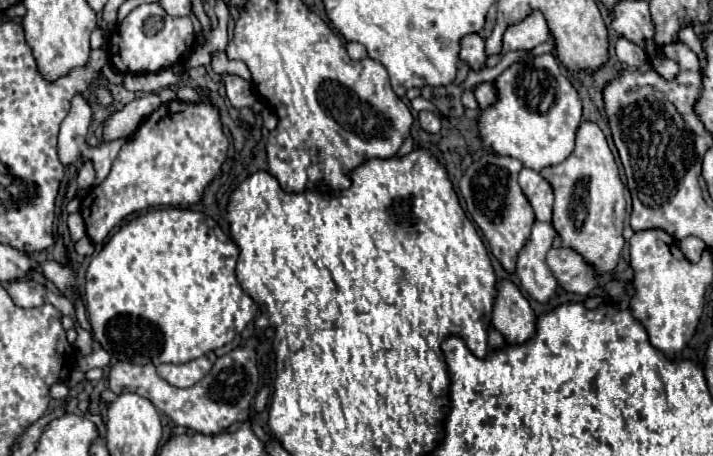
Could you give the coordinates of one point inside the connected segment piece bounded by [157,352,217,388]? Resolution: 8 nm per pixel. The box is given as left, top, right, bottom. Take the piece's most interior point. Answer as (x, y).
(182, 375)

